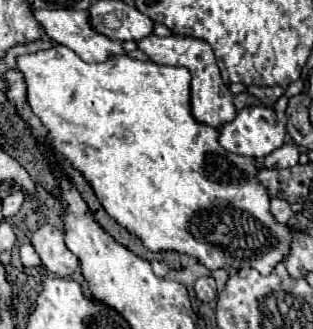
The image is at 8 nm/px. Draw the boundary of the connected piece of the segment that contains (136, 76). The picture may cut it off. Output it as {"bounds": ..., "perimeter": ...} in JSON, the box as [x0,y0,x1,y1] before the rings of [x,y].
{"bounds":[17,45,297,275],"perimeter":[[[57,45],[57,47],[47,49],[47,51],[37,51],[33,55],[19,57],[17,59],[17,69],[25,75],[25,81],[27,81],[27,101],[31,105],[33,113],[49,129],[49,135],[51,135],[55,151],[61,153],[67,161],[71,161],[71,165],[75,169],[79,169],[83,173],[83,177],[93,187],[93,191],[99,197],[99,201],[105,207],[105,211],[121,227],[125,227],[129,233],[133,233],[135,237],[139,237],[141,243],[147,249],[151,249],[155,253],[161,253],[161,251],[185,253],[189,257],[195,257],[209,271],[223,269],[223,267],[235,267],[235,269],[253,267],[261,275],[269,275],[277,263],[283,263],[287,259],[287,255],[291,251],[291,239],[293,239],[293,235],[297,231],[289,229],[289,227],[285,227],[285,225],[281,225],[281,223],[277,223],[273,219],[271,207],[269,207],[271,197],[269,197],[265,185],[257,179],[257,173],[259,173],[257,159],[235,155],[235,153],[231,153],[227,157],[227,151],[217,141],[219,139],[219,131],[215,127],[209,127],[209,125],[203,125],[203,123],[195,121],[195,117],[191,113],[191,73],[189,73],[189,69],[185,69],[185,67],[157,65],[153,61],[137,61],[137,59],[127,57],[127,55],[111,57],[105,63],[85,63],[81,57],[77,57],[77,53],[73,53],[69,47],[63,47],[63,45]]]}

